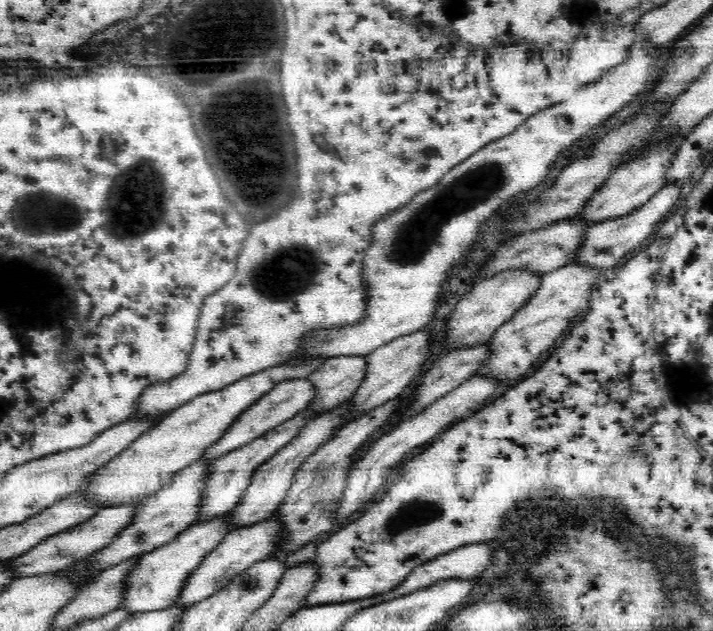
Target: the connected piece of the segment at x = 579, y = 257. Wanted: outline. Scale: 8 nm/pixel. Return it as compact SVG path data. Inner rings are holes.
M672 182L662 187L650 200L642 206L632 210L630 214L620 218L608 219L599 224L588 227L584 234L583 241L577 253L573 256L573 262L579 262L586 269L612 269L617 268L630 254L634 248L642 246L648 241L654 232L654 226L663 220L664 216L672 210L672 206L678 200L682 182Z

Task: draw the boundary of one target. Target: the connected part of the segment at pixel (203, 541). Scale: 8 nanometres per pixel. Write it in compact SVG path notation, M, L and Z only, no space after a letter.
M229 513L208 522L191 524L168 544L144 553L137 560L137 565L125 578L125 593L121 602L122 610L132 614L164 610L175 604L188 577L201 565L217 544L230 532L231 518Z

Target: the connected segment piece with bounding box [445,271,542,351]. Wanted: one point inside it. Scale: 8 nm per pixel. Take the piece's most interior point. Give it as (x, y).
(493, 301)

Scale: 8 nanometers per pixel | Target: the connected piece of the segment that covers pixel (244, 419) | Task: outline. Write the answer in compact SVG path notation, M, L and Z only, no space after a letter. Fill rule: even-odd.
M295 378L292 380L285 380L277 382L272 390L269 390L262 398L259 398L252 406L249 406L242 414L233 422L233 425L226 430L213 445L210 445L203 452L201 458L203 460L213 461L214 459L224 456L236 450L246 446L252 440L264 436L269 430L276 428L278 424L290 420L298 413L302 413L306 410L310 402L313 401L315 395L315 388L312 383L306 378Z

